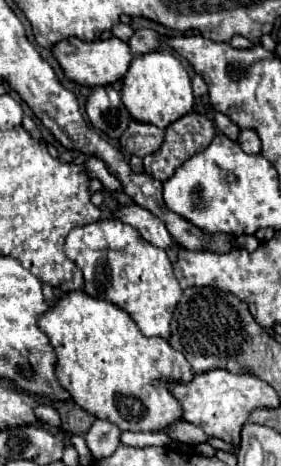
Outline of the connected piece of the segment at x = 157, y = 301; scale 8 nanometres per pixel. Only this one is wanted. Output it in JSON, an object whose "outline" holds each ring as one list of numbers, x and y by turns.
{"outline":[[101,219,91,225,75,227,65,241,65,253,85,277,85,293,111,301,125,309,143,335,169,339,169,321,183,295,165,249,145,241,137,229,115,219]]}

